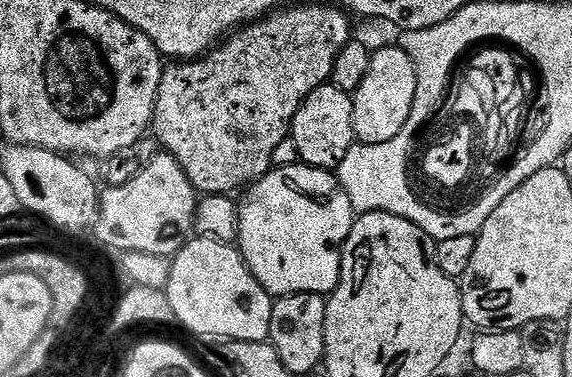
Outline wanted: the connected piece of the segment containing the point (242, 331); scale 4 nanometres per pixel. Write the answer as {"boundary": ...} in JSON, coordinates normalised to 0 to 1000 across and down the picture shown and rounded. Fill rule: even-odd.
{"boundary":[[[337,629],[329,637],[323,653],[299,687],[299,735],[295,753],[290,756],[287,775],[299,798],[299,820],[302,822],[302,844],[313,859],[318,857],[330,878],[339,878],[344,889],[367,889],[372,899],[386,899],[385,905],[453,905],[465,907],[474,873],[474,830],[481,801],[479,785],[467,777],[467,767],[460,767],[460,756],[453,756],[453,745],[446,745],[446,735],[439,724],[439,714],[428,698],[420,663],[413,653],[385,645],[374,634],[360,634],[357,629]]]}

